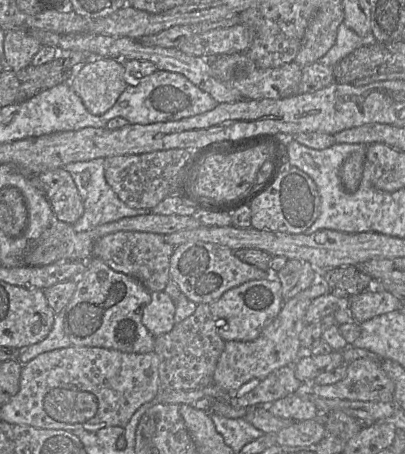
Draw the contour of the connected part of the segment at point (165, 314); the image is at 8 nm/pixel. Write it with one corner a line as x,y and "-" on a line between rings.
163,291
151,292
150,303
142,312
142,324
154,336
168,333
175,325
175,303
172,298

